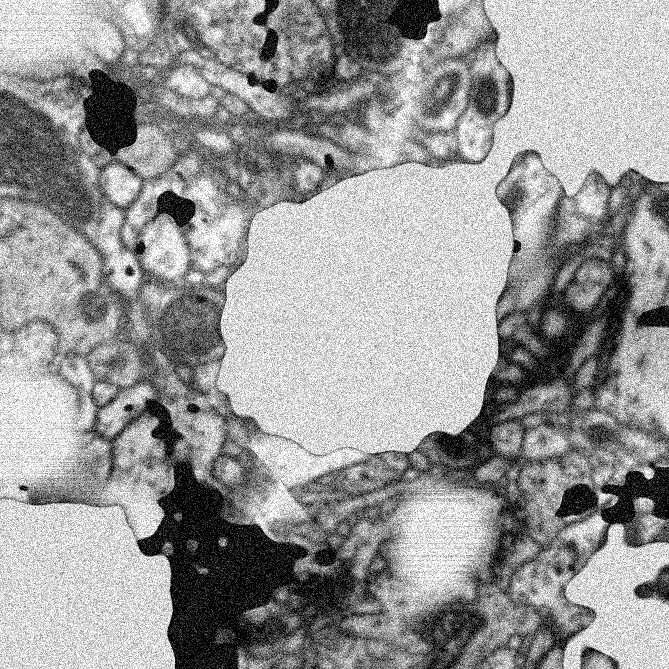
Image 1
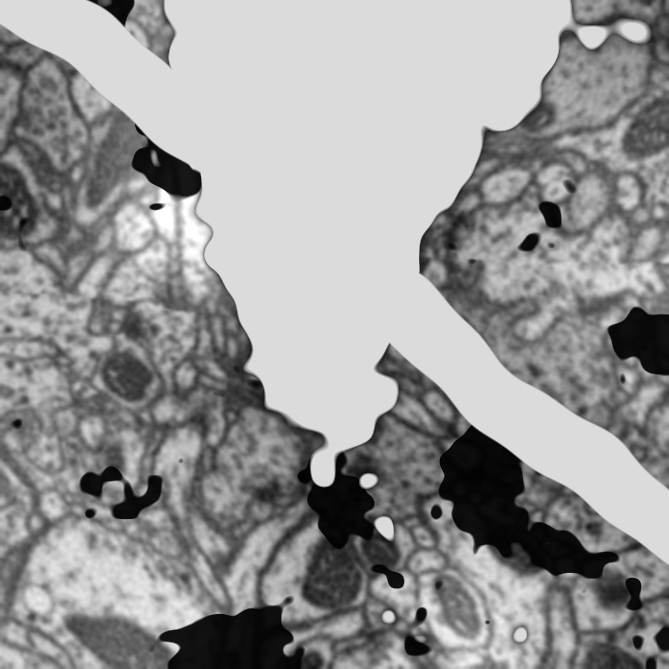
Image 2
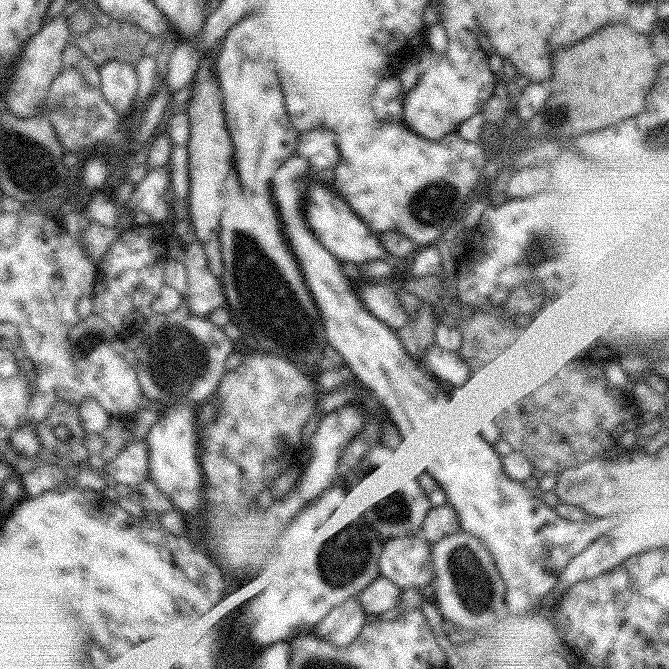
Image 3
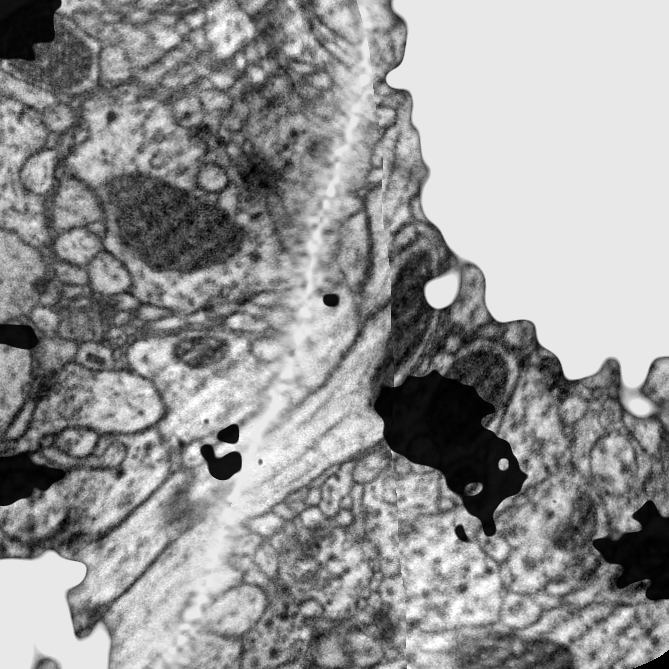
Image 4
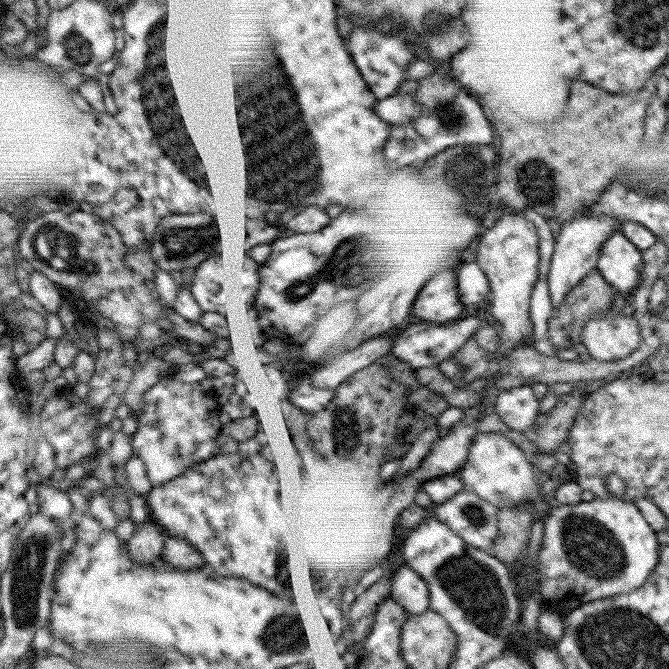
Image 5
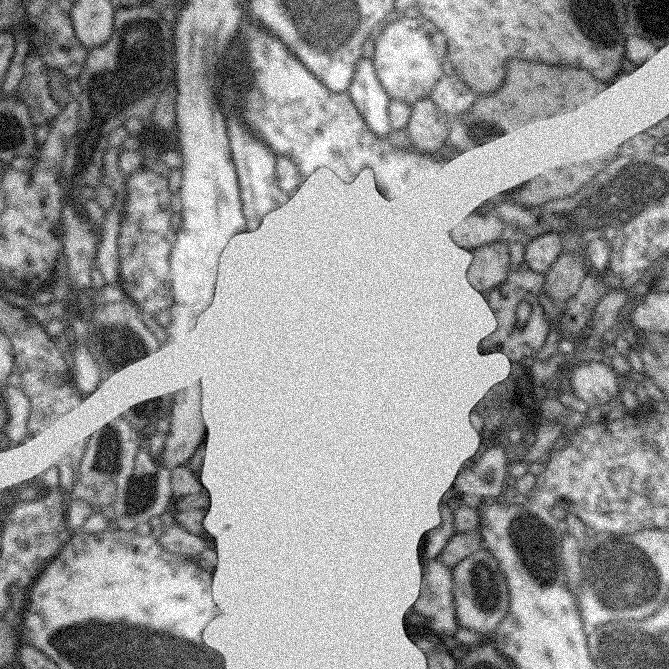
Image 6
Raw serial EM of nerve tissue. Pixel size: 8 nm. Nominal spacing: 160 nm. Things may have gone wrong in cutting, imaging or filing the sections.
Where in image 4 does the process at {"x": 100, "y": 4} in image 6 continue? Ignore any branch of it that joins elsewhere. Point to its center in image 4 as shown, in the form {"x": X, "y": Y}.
{"x": 235, "y": 613}

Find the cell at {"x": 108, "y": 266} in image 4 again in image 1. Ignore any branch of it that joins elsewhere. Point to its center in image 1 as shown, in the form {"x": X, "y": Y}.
{"x": 162, "y": 246}

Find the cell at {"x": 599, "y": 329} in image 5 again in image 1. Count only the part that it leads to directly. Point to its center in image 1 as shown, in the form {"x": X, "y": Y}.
{"x": 188, "y": 80}

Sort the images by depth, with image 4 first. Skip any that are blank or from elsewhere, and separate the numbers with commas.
4, 3, 2, 6, 1, 5

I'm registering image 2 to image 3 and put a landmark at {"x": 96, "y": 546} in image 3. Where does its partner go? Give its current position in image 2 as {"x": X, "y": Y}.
{"x": 99, "y": 580}

